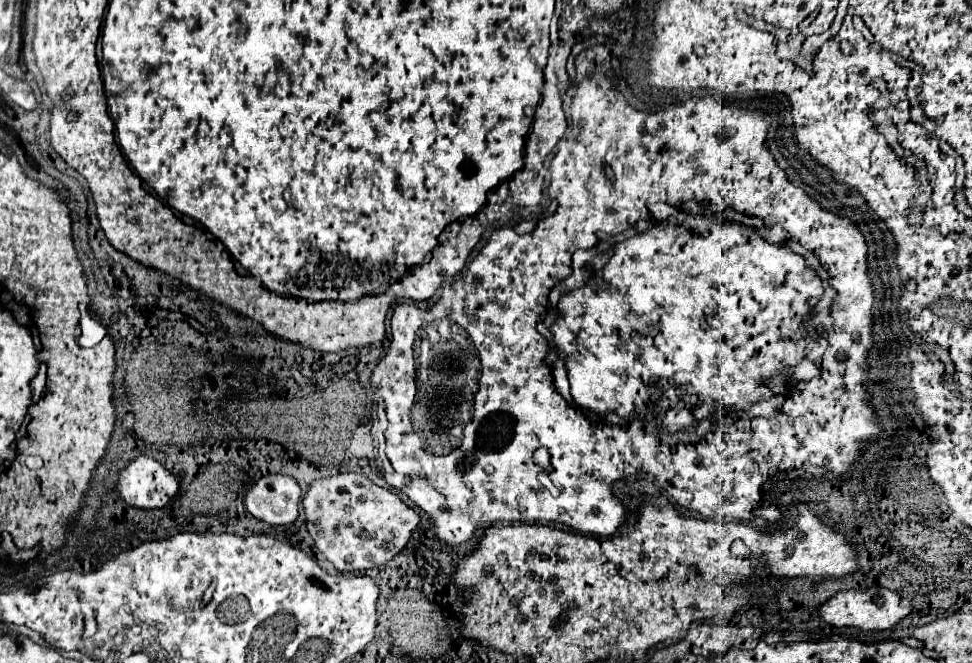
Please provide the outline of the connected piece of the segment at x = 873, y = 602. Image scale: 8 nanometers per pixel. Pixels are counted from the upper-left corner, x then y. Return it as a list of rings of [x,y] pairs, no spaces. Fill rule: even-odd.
[[[867,589],[867,591],[839,591],[837,595],[833,595],[831,599],[827,599],[821,607],[819,607],[819,615],[821,619],[825,619],[829,625],[835,627],[859,627],[863,631],[875,631],[875,629],[889,629],[893,627],[897,621],[901,621],[907,613],[911,611],[911,607],[903,607],[901,599],[897,593],[889,591],[889,589]]]

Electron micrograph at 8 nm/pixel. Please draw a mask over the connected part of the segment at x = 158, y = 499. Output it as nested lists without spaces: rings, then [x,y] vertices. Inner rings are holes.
[[[139,455],[119,471],[115,493],[131,507],[155,509],[179,493],[179,481],[159,461]]]

